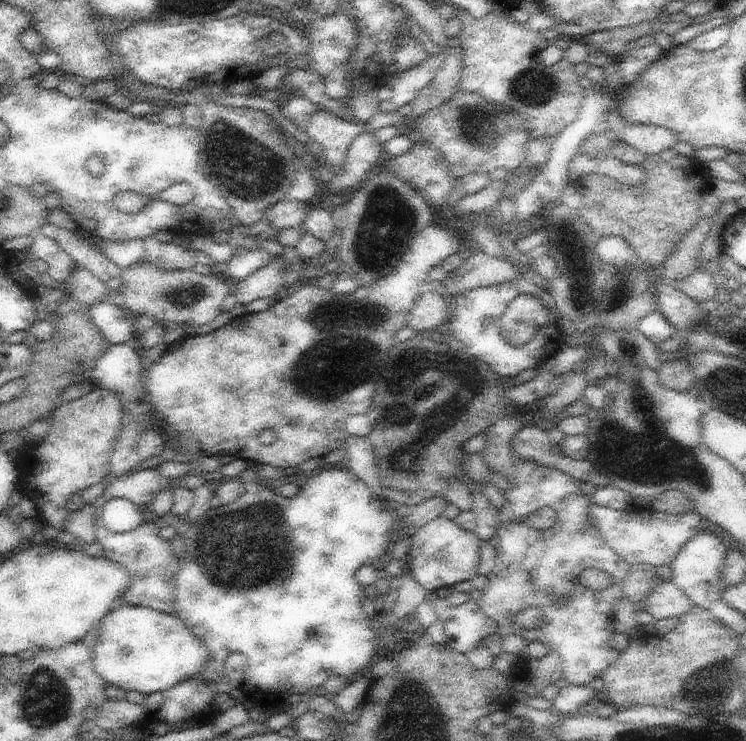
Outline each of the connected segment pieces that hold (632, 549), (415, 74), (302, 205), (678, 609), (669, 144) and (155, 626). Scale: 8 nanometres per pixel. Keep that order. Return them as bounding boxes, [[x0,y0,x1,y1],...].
[[591,503,704,568],[379,53,445,112],[263,199,310,232],[645,581,695,621],[607,111,679,155],[93,605,212,695]]

